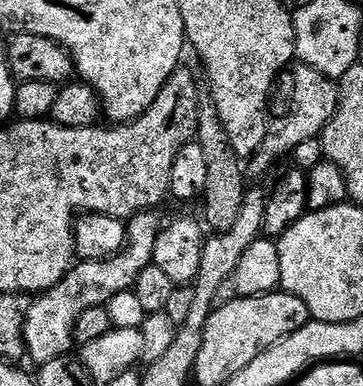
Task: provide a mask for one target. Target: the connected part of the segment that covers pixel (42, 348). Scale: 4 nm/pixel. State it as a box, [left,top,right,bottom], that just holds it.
[24,212,162,366]

